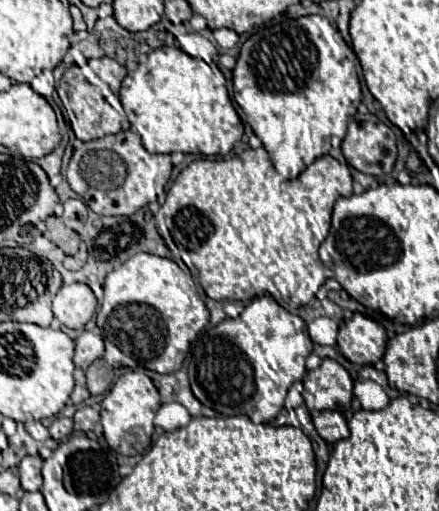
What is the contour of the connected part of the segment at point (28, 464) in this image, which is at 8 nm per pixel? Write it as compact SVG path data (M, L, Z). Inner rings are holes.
M39 455L21 459L19 475L21 475L21 489L23 491L39 491L41 489L41 485L43 485L41 465L43 465L43 459Z

